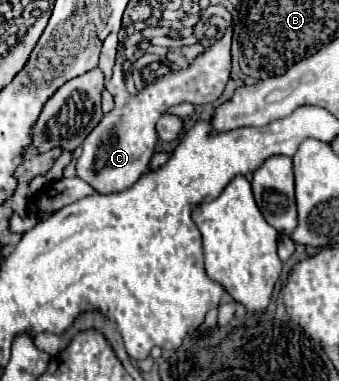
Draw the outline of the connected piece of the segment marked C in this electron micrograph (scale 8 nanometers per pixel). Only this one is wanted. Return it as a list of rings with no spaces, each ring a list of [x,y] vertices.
[[[229,27],[218,43],[198,55],[186,69],[170,71],[168,75],[158,78],[154,85],[144,87],[144,91],[138,91],[136,95],[130,95],[126,89],[122,66],[125,56],[117,55],[112,79],[106,83],[106,89],[112,93],[116,107],[114,111],[104,115],[96,129],[84,139],[82,155],[76,161],[76,175],[100,195],[120,193],[132,187],[140,179],[140,175],[146,173],[148,163],[154,155],[154,145],[158,141],[156,121],[162,117],[162,113],[168,107],[180,103],[214,103],[222,95],[230,79],[232,36],[233,28]]]

